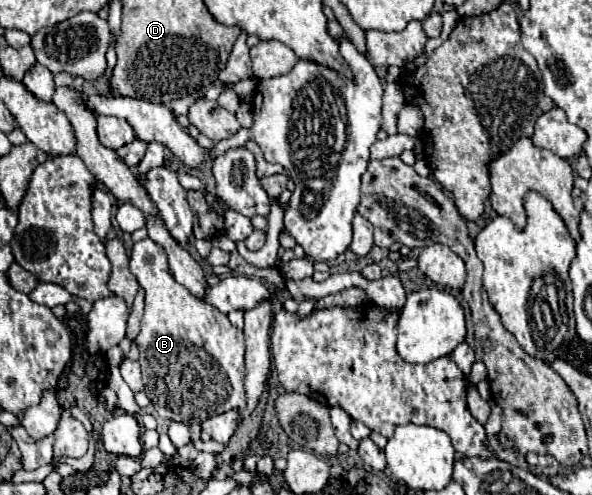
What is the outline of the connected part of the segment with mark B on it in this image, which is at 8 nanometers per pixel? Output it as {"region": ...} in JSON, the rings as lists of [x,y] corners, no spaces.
{"region":[[[143,239],[133,245],[131,251],[131,273],[137,277],[139,285],[145,289],[145,313],[141,317],[141,331],[135,337],[135,345],[141,351],[139,363],[143,371],[145,393],[151,399],[155,411],[161,417],[171,421],[179,421],[185,425],[203,423],[209,417],[221,415],[231,409],[245,409],[245,337],[243,331],[233,327],[225,313],[205,303],[203,299],[189,293],[183,285],[179,285],[169,269],[167,255],[163,247],[155,245],[151,239]]]}

